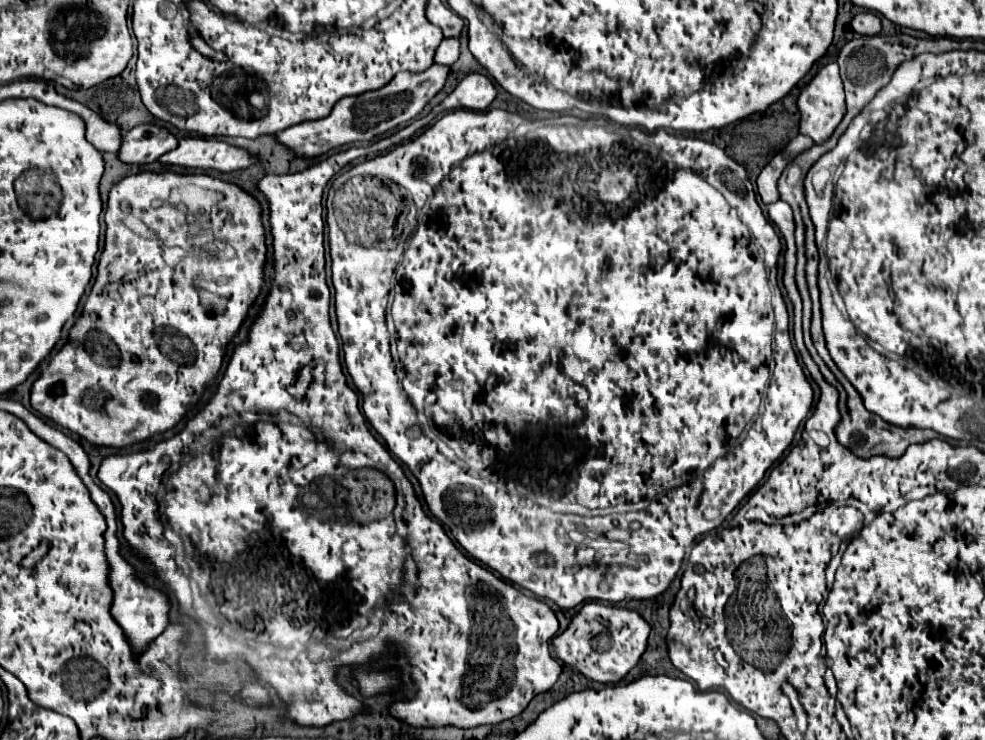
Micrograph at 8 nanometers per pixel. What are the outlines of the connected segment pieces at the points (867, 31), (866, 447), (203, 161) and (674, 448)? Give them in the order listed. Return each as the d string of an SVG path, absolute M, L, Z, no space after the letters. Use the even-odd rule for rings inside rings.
M862 12L862 14L856 14L852 18L852 30L862 34L862 36L874 36L882 30L882 24L880 24L880 18L872 12Z
M836 370L836 372L832 372L832 374L836 376L836 380L844 386L844 390L846 390L846 394L848 394L846 406L848 406L848 412L850 412L850 418L852 418L852 434L838 438L838 442L840 442L842 446L846 446L846 448L848 448L852 454L856 454L858 458L862 458L862 460L866 460L866 458L870 458L870 456L898 458L898 456L902 456L902 454L906 452L906 448L908 448L910 444L916 444L916 442L922 444L922 442L928 442L928 440L932 440L932 438L940 438L940 436L934 434L932 430L918 430L918 428L908 428L908 430L904 430L904 428L896 428L896 426L884 422L880 416L870 414L870 412L862 406L862 398L860 398L860 394L856 392L856 388L854 388L852 384L848 384L848 380L842 376L842 372Z
M182 138L178 146L166 156L160 156L160 162L166 166L182 166L190 170L218 170L232 172L238 168L248 168L258 160L252 158L246 150L234 148L226 142L212 138Z
M454 110L442 116L434 126L424 130L414 140L378 154L376 158L362 162L338 176L325 205L328 212L326 223L330 228L336 318L344 342L344 364L356 388L362 392L362 408L368 422L386 440L388 450L416 476L430 512L452 532L458 544L474 560L496 570L510 583L530 590L534 596L556 602L560 608L574 608L586 600L604 600L614 604L632 598L648 600L662 594L678 574L686 548L700 534L710 532L712 526L720 526L740 504L740 500L754 490L754 486L764 478L766 470L792 444L798 424L802 418L806 418L812 406L814 392L790 344L788 312L777 280L778 257L782 251L780 238L764 218L746 170L714 144L698 138L678 138L666 130L644 132L640 128L626 128L605 122L602 118L582 120L573 115L562 115L530 122L504 110ZM696 168L702 170L702 176L690 172ZM356 174L384 176L410 190L418 210L418 224L410 234L408 244L402 244L394 250L380 250L346 240L344 232L336 224L335 214L331 212L333 196L346 180ZM390 290L398 360L404 372L402 378L396 374L396 362L390 354L390 334L386 328ZM772 336L776 346L776 364L770 374ZM762 398L764 412L756 416ZM418 412L426 416L428 432L418 422ZM438 440L448 446L446 452L438 448ZM544 492L564 494L568 500L588 508L604 508L618 504L620 500L640 502L648 498L650 508L636 512L638 526L630 530L628 540L616 542L608 538L608 518L582 518L582 528L570 528L568 534L564 526L564 514L552 512L544 504ZM658 492L664 496L654 500Z

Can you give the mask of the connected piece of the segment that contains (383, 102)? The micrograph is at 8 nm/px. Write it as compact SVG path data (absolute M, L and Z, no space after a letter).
M432 64L422 74L400 72L380 90L364 92L362 96L342 98L342 100L338 100L338 104L332 108L332 112L326 118L294 124L294 126L274 134L274 138L278 144L288 148L296 158L316 158L316 156L322 156L334 148L344 146L344 144L370 142L370 140L390 132L392 128L398 128L400 124L410 122L414 116L418 116L422 112L422 108L444 88L448 70L450 70L448 66Z

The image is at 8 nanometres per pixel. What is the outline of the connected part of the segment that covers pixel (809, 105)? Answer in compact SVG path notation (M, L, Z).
M836 62L822 66L818 70L818 74L802 88L802 92L798 96L798 110L800 110L800 134L810 136L814 142L822 142L834 132L834 128L838 126L838 122L842 120L842 116L846 112L844 88L842 88L842 80L840 80Z

